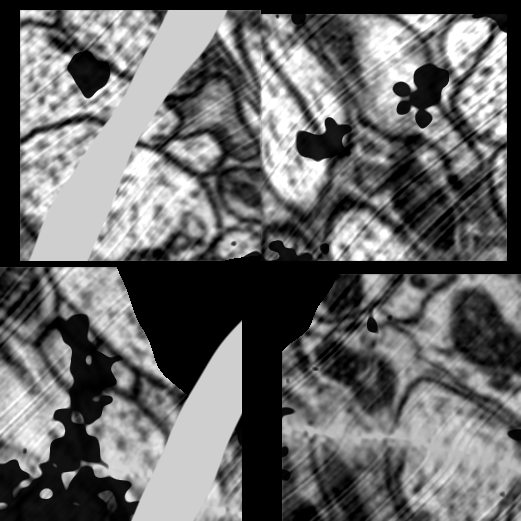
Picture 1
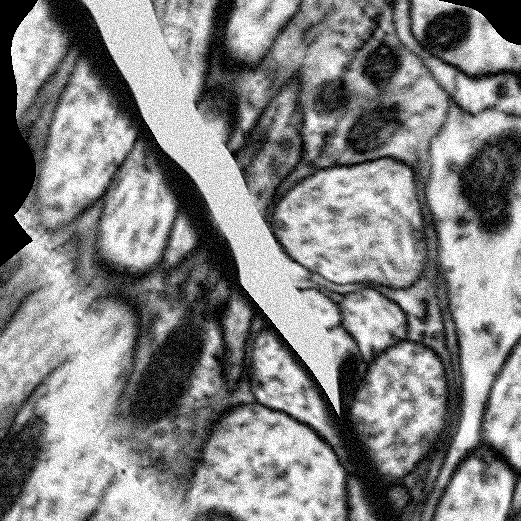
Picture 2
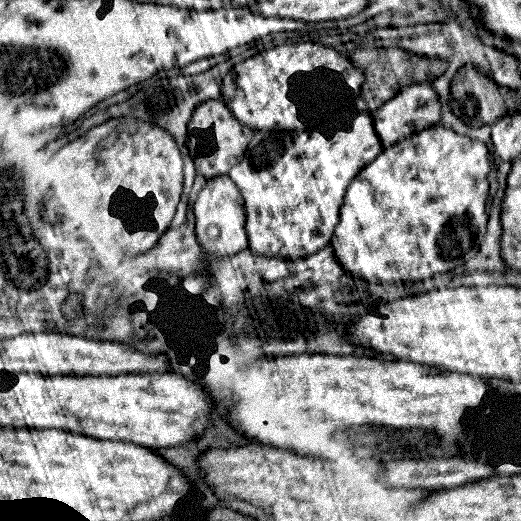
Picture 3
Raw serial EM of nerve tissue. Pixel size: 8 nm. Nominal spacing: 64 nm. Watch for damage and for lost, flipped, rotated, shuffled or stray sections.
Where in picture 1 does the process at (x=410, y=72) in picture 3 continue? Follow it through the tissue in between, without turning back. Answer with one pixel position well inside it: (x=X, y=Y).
(x=211, y=108)

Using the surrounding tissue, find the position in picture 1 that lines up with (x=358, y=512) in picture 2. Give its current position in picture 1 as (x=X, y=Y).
(x=188, y=162)

